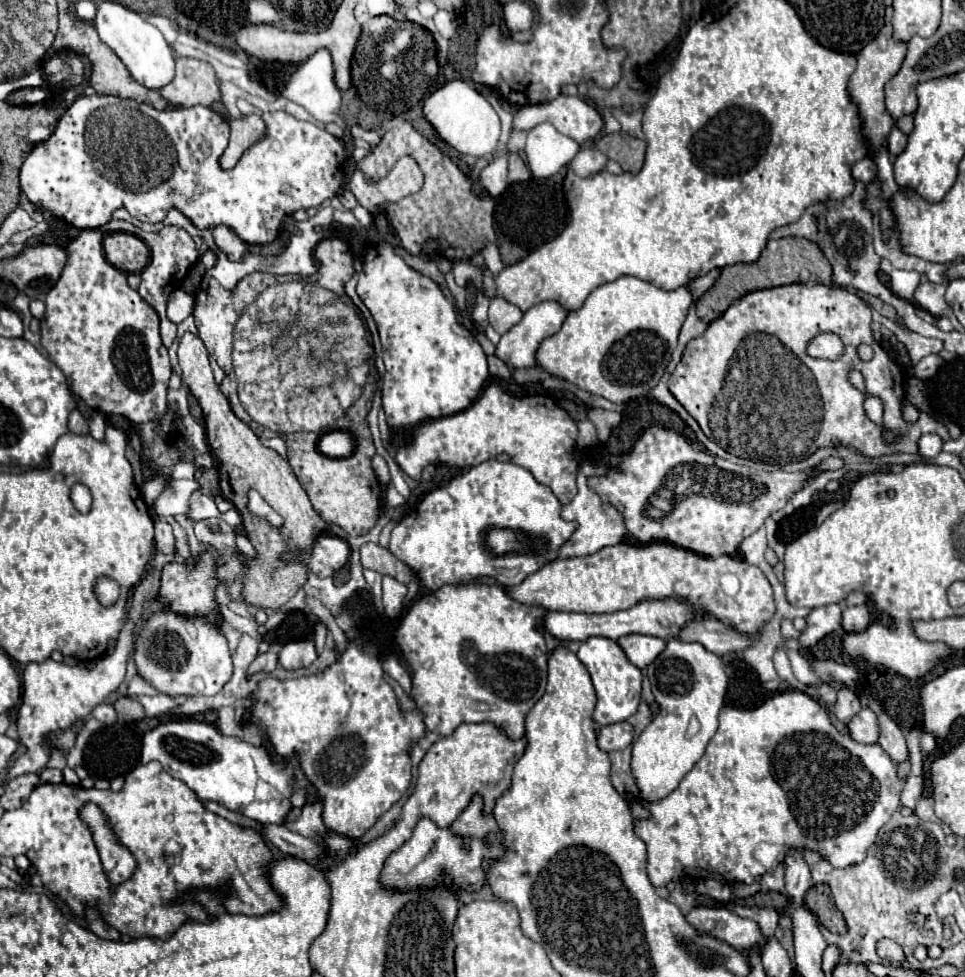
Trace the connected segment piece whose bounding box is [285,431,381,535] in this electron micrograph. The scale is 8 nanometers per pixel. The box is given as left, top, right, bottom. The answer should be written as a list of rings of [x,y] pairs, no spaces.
[[[291,433],[291,441],[287,443],[287,459],[309,495],[313,509],[333,525],[343,527],[349,535],[367,533],[379,519],[379,497],[381,485],[371,467],[371,459],[375,455],[375,447],[371,441],[365,441],[365,455],[351,455],[347,459],[333,459],[323,455],[317,449],[319,435],[317,433]]]

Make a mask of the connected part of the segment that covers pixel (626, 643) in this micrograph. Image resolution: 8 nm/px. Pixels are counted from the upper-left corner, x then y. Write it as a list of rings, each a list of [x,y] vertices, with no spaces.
[[[625,635],[617,643],[625,651],[627,659],[639,669],[645,669],[665,649],[665,641],[651,635]]]

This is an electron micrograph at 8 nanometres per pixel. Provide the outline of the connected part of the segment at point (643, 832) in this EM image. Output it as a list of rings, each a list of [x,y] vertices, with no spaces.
[[[801,691],[777,693],[755,709],[724,705],[721,713],[719,713],[717,733],[709,741],[709,749],[705,751],[701,761],[681,779],[679,787],[671,795],[667,795],[665,799],[661,799],[657,803],[643,803],[651,811],[651,819],[637,821],[635,823],[635,833],[647,845],[647,875],[649,875],[653,887],[665,887],[673,877],[683,877],[683,875],[689,875],[692,879],[713,878],[723,883],[753,883],[763,875],[763,871],[770,872],[782,863],[784,856],[791,847],[819,851],[821,857],[825,857],[833,867],[847,867],[847,865],[861,863],[867,855],[867,849],[875,843],[877,831],[887,823],[887,819],[899,807],[899,795],[905,787],[905,779],[899,779],[897,767],[899,765],[889,757],[889,753],[879,743],[863,745],[863,743],[853,741],[849,735],[841,735],[831,725],[823,705],[817,703],[815,699],[811,699],[807,693],[801,693]]]

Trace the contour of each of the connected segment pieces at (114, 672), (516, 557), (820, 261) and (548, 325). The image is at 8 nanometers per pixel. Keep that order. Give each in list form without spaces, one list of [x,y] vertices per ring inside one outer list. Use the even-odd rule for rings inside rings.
[[[127,621],[127,625],[121,629],[119,641],[115,645],[115,651],[103,659],[93,669],[81,669],[71,667],[65,663],[57,663],[53,659],[47,659],[47,663],[29,663],[25,673],[22,674],[22,703],[17,717],[19,737],[21,743],[27,747],[25,755],[9,767],[9,779],[23,775],[23,773],[35,773],[45,767],[49,759],[49,749],[41,745],[41,737],[49,731],[69,727],[73,719],[85,719],[93,707],[103,703],[103,699],[113,693],[125,679],[125,663],[131,651],[133,643],[133,623]]]
[[[489,459],[477,467],[471,467],[463,475],[455,477],[449,485],[439,487],[423,497],[419,507],[407,515],[391,533],[389,551],[401,559],[405,565],[409,565],[421,579],[421,585],[429,591],[437,591],[443,585],[455,585],[455,583],[469,583],[477,577],[493,577],[501,585],[519,585],[525,577],[539,571],[543,565],[559,559],[559,549],[563,543],[571,539],[571,535],[577,529],[575,521],[565,521],[561,517],[561,501],[553,495],[553,491],[535,481],[535,477],[515,463],[501,463],[497,459]],[[489,527],[507,527],[513,531],[523,531],[541,537],[541,549],[537,553],[507,553],[507,555],[495,555],[485,547],[485,533]]]
[[[783,237],[777,241],[769,241],[767,247],[763,249],[763,255],[755,263],[737,263],[731,267],[725,267],[721,271],[721,277],[717,283],[697,299],[697,315],[705,321],[711,323],[719,319],[731,303],[741,299],[743,295],[759,289],[771,289],[779,285],[791,285],[791,283],[821,283],[821,285],[831,285],[831,263],[823,255],[817,243],[803,239],[803,237]]]
[[[557,301],[537,303],[535,307],[527,309],[525,317],[501,337],[497,345],[497,357],[505,363],[511,363],[511,367],[535,365],[539,343],[545,337],[555,335],[561,329],[565,317],[567,311]]]

